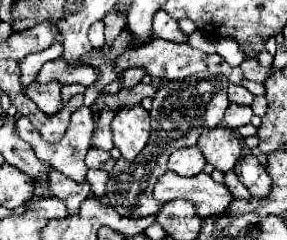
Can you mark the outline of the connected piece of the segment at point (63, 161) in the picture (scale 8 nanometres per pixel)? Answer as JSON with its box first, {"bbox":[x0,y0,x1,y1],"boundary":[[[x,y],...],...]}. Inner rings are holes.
{"bbox":[16,107,94,183],"boundary":[[[80,107],[80,109],[72,115],[72,121],[70,121],[70,127],[68,127],[64,139],[62,139],[60,143],[56,143],[56,145],[46,143],[46,141],[38,135],[38,131],[32,127],[30,119],[26,119],[26,117],[20,117],[20,119],[16,121],[16,127],[18,127],[18,131],[20,131],[20,137],[22,137],[26,143],[30,143],[30,147],[32,147],[34,153],[36,153],[36,157],[40,157],[44,163],[50,163],[54,169],[62,171],[64,175],[72,177],[72,179],[78,181],[78,183],[86,177],[88,167],[86,167],[86,163],[84,163],[84,157],[86,157],[86,151],[90,149],[90,139],[92,139],[92,131],[94,131],[94,123],[92,123],[90,109],[88,109],[88,107]]]}

